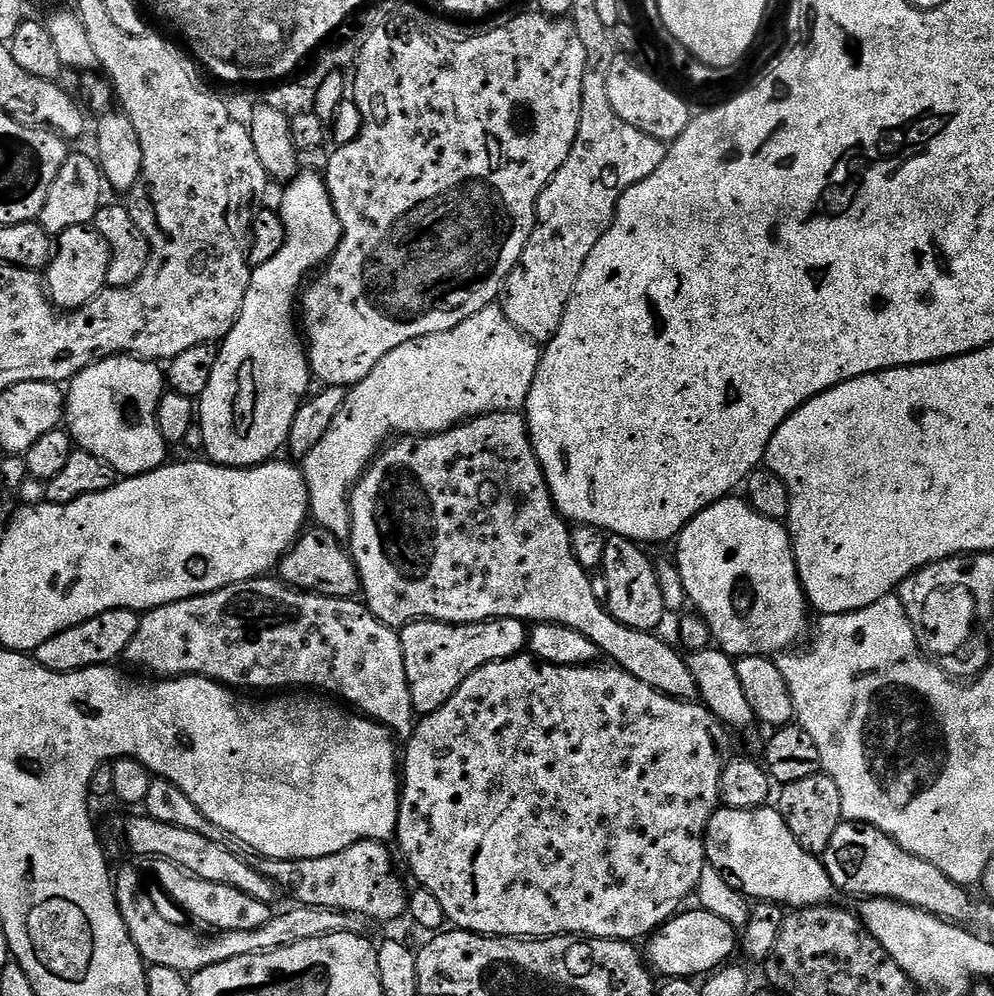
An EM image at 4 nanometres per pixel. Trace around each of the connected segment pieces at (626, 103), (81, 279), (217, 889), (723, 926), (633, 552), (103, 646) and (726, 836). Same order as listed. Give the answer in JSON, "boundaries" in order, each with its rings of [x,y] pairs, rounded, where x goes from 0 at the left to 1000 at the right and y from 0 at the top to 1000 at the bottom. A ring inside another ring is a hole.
{"boundaries":[[[[635,55],[633,56],[618,57],[612,68],[612,77],[607,77],[606,80],[608,93],[612,96],[618,114],[628,124],[649,133],[651,137],[669,143],[682,140],[696,120],[695,116],[689,115],[688,106],[680,97],[673,96],[664,85],[656,82],[653,69],[645,67]]],[[[86,227],[84,229],[71,229],[70,231],[66,231],[60,238],[55,242],[54,252],[52,255],[52,262],[48,264],[46,270],[46,293],[50,298],[51,304],[55,306],[57,310],[60,311],[75,311],[77,309],[81,309],[82,307],[87,307],[97,298],[97,296],[103,292],[105,292],[108,283],[109,283],[109,272],[111,271],[111,251],[109,250],[109,245],[105,242],[105,240],[98,235],[96,231],[92,228]]],[[[162,866],[157,880],[165,891],[169,900],[174,900],[191,919],[205,928],[210,928],[210,933],[221,936],[246,936],[262,932],[272,923],[271,909],[265,904],[257,904],[231,890],[219,890],[215,886],[199,884],[181,874],[173,867]]],[[[685,915],[675,924],[671,924],[666,931],[661,932],[654,941],[656,949],[652,952],[651,963],[654,968],[656,963],[655,971],[661,977],[664,975],[668,982],[708,982],[735,965],[732,963],[736,960],[736,952],[738,956],[742,948],[738,930],[722,922],[722,918],[699,915]]],[[[624,539],[613,541],[608,548],[608,565],[606,575],[608,574],[608,590],[612,593],[612,602],[610,598],[611,613],[623,627],[629,627],[632,631],[637,631],[643,635],[656,635],[660,630],[670,621],[668,605],[666,604],[666,592],[662,588],[660,571],[657,563],[652,563],[652,558],[645,547],[637,545],[636,542],[627,542]]],[[[111,612],[50,641],[50,645],[42,645],[42,649],[36,651],[34,662],[51,675],[77,675],[84,671],[109,669],[117,665],[113,663],[128,656],[135,637],[139,637],[140,628],[141,618],[138,615],[131,612]]],[[[780,810],[720,812],[708,835],[708,862],[727,876],[754,905],[783,908],[793,914],[824,912],[839,900],[837,884],[818,856],[807,853]]]]}

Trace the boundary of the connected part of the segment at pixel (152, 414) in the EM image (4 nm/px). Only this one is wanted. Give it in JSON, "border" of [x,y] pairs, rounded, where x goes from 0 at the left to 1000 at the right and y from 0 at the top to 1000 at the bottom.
{"border":[[[122,357],[100,361],[77,378],[72,379],[66,390],[66,433],[73,447],[81,454],[109,466],[122,479],[142,478],[166,465],[167,447],[157,427],[157,413],[161,399],[167,393],[167,378],[160,364],[140,361],[138,357]]]}

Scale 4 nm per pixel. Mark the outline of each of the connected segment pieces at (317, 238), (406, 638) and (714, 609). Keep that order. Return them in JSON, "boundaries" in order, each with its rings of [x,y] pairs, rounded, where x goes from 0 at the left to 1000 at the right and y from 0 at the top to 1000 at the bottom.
{"boundaries":[[[[303,172],[286,191],[286,202],[280,208],[282,223],[286,228],[286,242],[272,263],[261,266],[255,272],[240,319],[231,335],[225,338],[218,352],[211,385],[199,400],[199,436],[201,434],[203,438],[208,461],[221,469],[255,470],[273,463],[277,459],[275,457],[289,447],[296,417],[309,399],[309,389],[314,383],[308,349],[305,342],[300,341],[296,327],[294,300],[298,292],[300,297],[307,282],[333,261],[338,248],[342,246],[342,224],[323,174]]],[[[419,622],[401,632],[408,685],[414,710],[430,717],[451,704],[485,669],[524,658],[531,646],[532,632],[525,622],[490,622],[484,627],[442,627],[439,622]]],[[[729,500],[706,512],[684,534],[679,543],[678,564],[686,576],[695,609],[700,609],[703,621],[712,631],[719,650],[729,658],[780,660],[789,657],[809,635],[813,627],[814,607],[801,575],[801,560],[797,556],[797,540],[784,522],[775,522],[758,513],[752,501]]]]}

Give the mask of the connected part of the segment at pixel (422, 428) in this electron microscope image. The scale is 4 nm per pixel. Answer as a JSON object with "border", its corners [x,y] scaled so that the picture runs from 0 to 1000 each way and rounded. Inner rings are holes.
{"border":[[[492,307],[481,311],[481,315],[469,319],[469,323],[465,323],[457,331],[449,331],[441,335],[416,339],[412,343],[404,343],[404,347],[400,347],[400,351],[392,351],[392,355],[388,355],[388,359],[384,359],[384,363],[380,363],[380,367],[376,367],[376,371],[372,371],[372,376],[368,376],[368,380],[364,380],[364,384],[355,386],[349,391],[344,412],[340,412],[340,416],[336,420],[332,432],[328,432],[328,440],[324,440],[324,444],[320,444],[320,448],[316,448],[316,452],[312,452],[312,456],[305,459],[304,473],[306,483],[310,489],[310,504],[312,507],[313,521],[315,523],[318,521],[319,524],[323,526],[321,529],[325,531],[325,533],[336,536],[343,544],[349,543],[354,532],[354,518],[352,515],[354,490],[366,479],[366,473],[368,473],[370,467],[378,461],[383,451],[385,451],[395,439],[422,440],[425,438],[440,438],[442,434],[448,434],[450,430],[458,430],[460,426],[466,426],[468,422],[473,422],[481,418],[490,418],[493,414],[523,414],[531,405],[533,388],[539,379],[544,356],[544,350],[540,348],[536,342],[532,341],[530,337],[526,337],[525,334],[510,321],[510,317],[503,307]]]}

